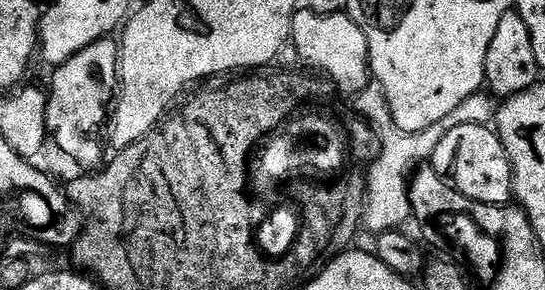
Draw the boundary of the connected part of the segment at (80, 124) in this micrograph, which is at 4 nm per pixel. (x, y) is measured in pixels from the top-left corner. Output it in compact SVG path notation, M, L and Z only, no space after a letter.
M104 39L85 47L63 65L54 70L51 77L51 89L47 93L47 132L50 140L71 161L80 165L80 170L95 171L104 164L103 141L105 145L105 126L117 97L119 84L119 45L111 39Z

